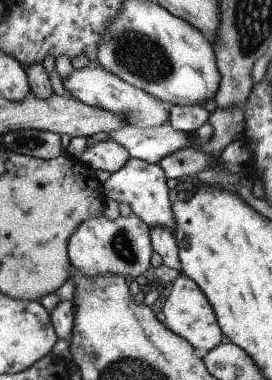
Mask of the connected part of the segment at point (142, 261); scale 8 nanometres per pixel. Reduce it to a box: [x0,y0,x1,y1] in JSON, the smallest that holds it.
[68,213,155,277]

